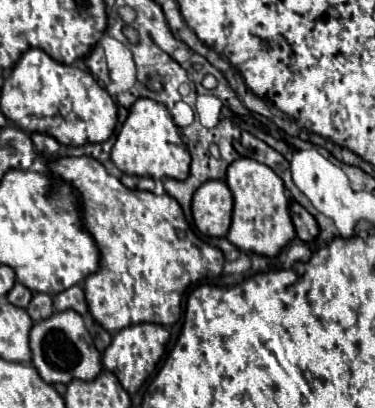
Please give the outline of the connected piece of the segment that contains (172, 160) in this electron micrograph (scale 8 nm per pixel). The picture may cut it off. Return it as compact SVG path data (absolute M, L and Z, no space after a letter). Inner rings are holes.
M146 97L136 99L136 103L130 107L130 113L122 123L122 129L112 147L110 159L122 173L138 177L186 179L190 171L190 153L170 111L162 103Z

